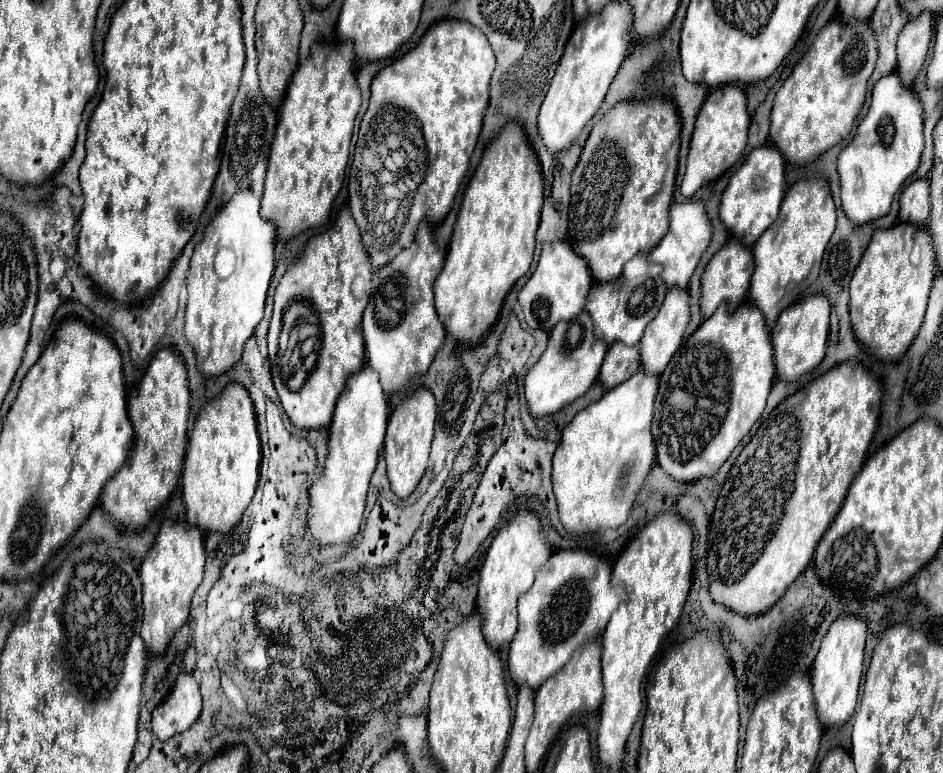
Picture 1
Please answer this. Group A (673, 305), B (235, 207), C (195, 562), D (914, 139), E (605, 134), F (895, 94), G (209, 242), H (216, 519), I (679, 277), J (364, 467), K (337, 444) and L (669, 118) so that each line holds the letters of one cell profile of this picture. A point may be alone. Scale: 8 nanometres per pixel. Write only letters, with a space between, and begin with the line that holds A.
A
B G
C
D F
E L
H
I
J K

